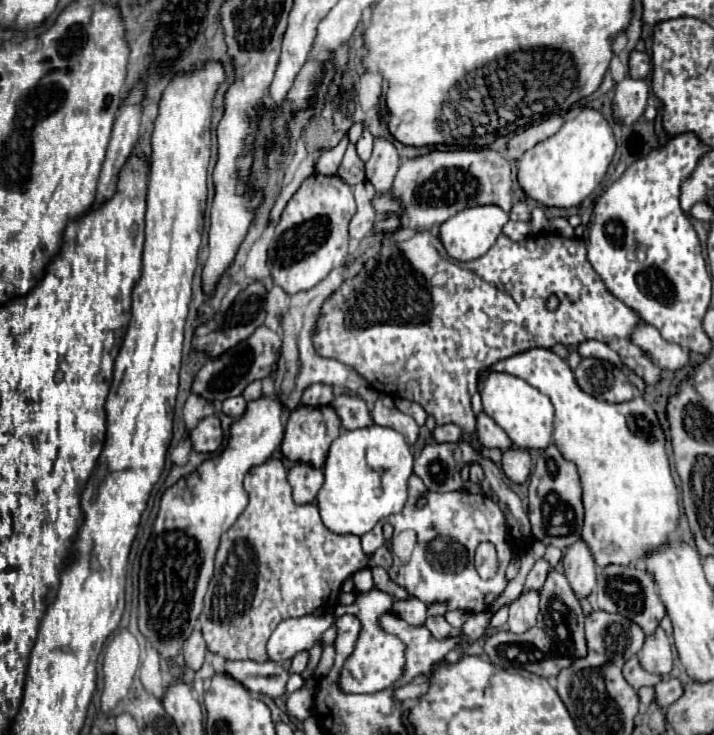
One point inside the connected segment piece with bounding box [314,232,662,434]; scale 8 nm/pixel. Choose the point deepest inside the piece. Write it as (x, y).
(410, 339)

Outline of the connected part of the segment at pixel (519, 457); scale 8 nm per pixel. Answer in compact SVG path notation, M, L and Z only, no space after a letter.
M508 448L502 456L502 470L504 474L512 480L512 482L526 482L532 470L532 458L528 450L520 450L520 448Z

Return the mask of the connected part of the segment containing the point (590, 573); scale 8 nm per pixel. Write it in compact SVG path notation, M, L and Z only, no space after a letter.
M578 540L574 546L566 550L562 564L564 564L564 576L570 582L576 598L582 600L590 596L596 586L596 562L588 546L582 540Z

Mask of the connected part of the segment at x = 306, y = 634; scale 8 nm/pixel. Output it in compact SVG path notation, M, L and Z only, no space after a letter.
M300 616L282 620L266 644L268 658L272 662L292 660L298 652L310 650L330 626L332 618L328 616Z

